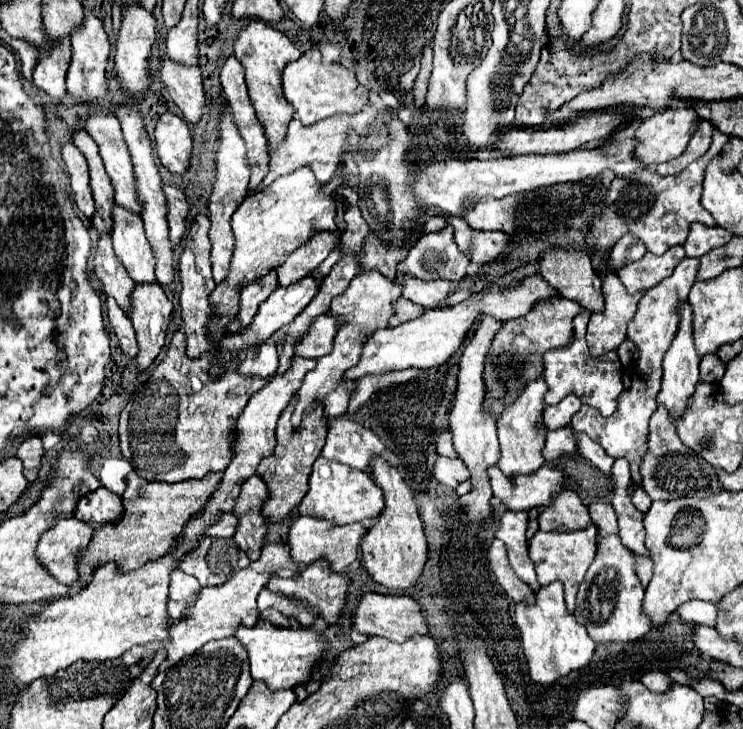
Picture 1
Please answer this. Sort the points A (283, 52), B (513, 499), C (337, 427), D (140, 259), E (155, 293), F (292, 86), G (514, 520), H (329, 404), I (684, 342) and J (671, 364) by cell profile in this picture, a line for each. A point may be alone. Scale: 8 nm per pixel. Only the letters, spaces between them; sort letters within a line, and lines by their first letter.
A
B
C
D
E
F
G
H
I J

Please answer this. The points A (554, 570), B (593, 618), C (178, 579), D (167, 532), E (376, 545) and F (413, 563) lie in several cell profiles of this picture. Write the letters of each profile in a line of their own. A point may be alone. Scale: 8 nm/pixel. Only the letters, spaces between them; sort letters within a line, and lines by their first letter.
A
B
C
D
E F

